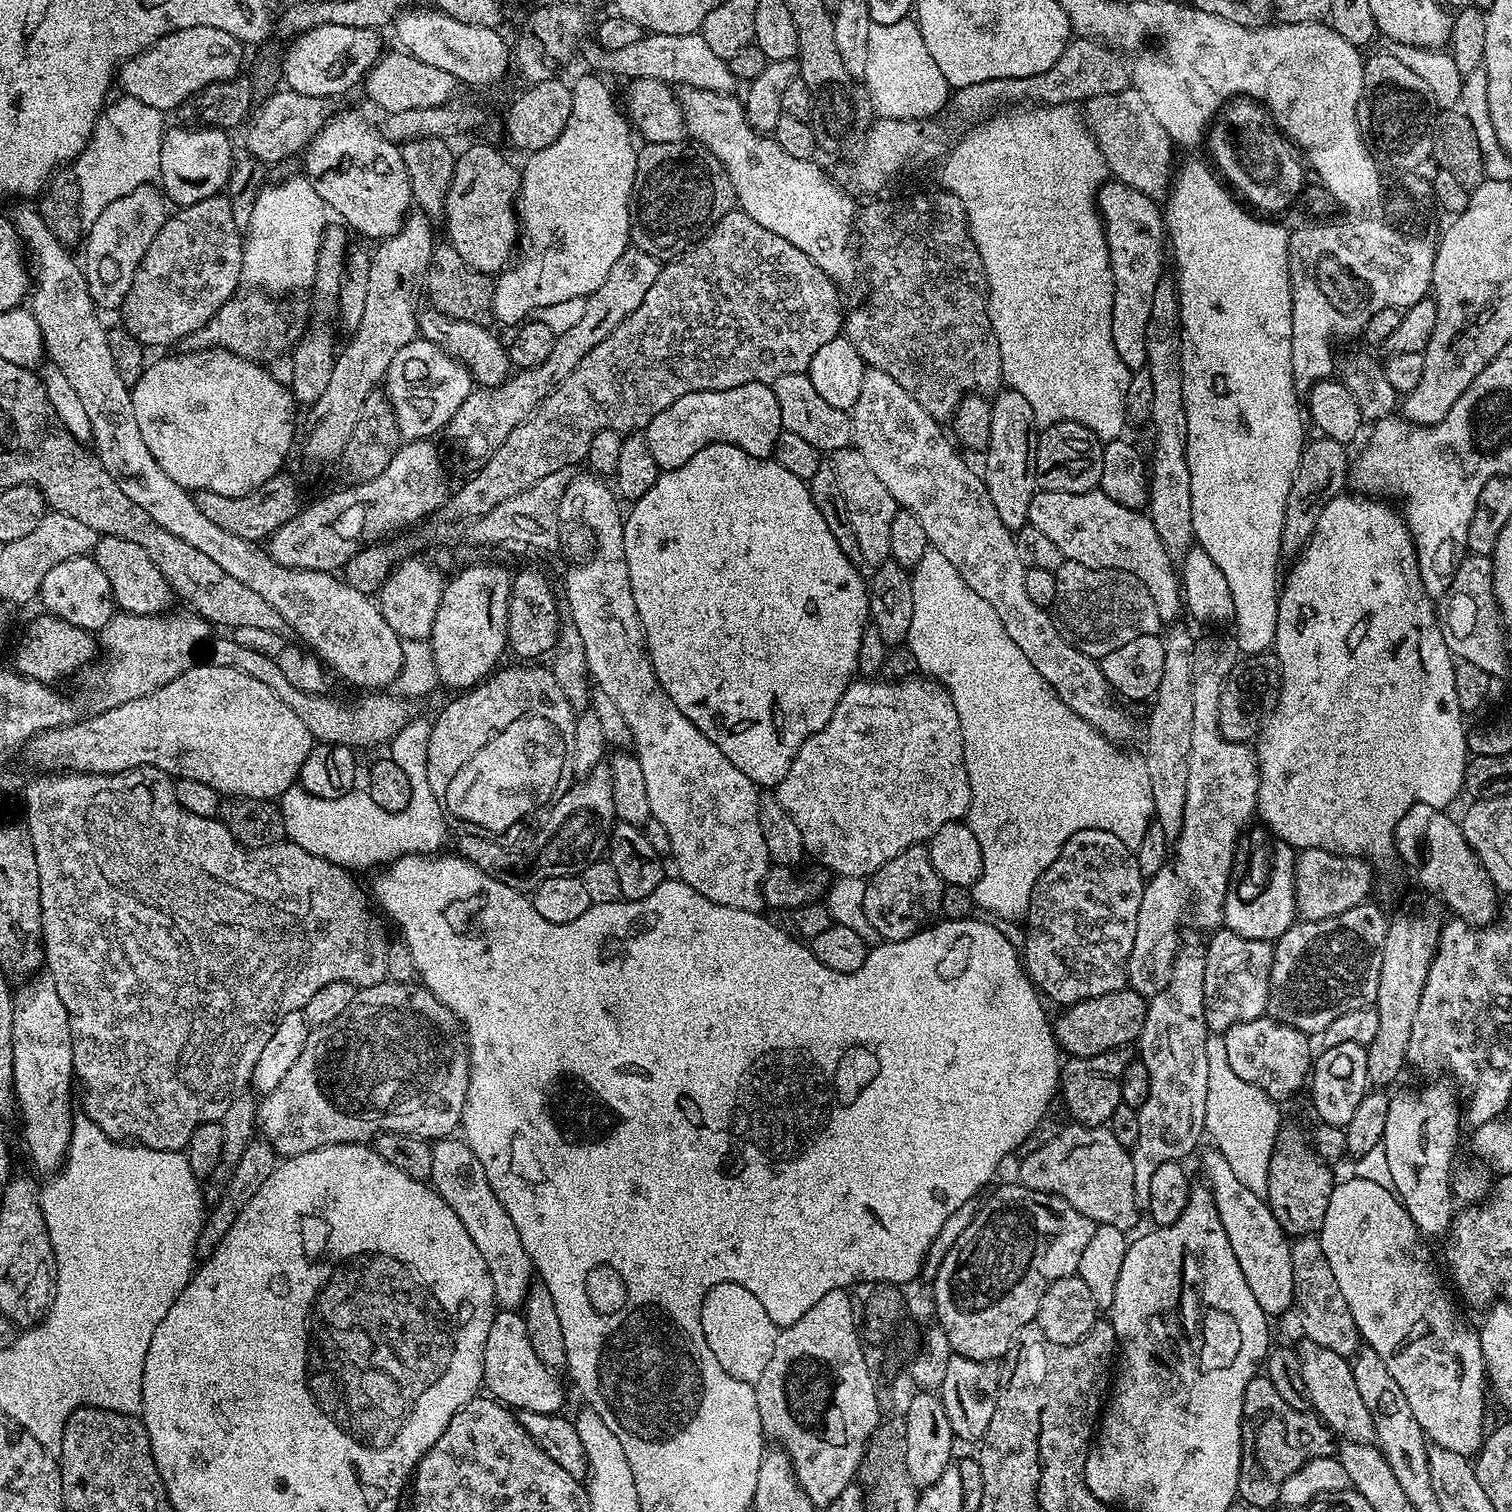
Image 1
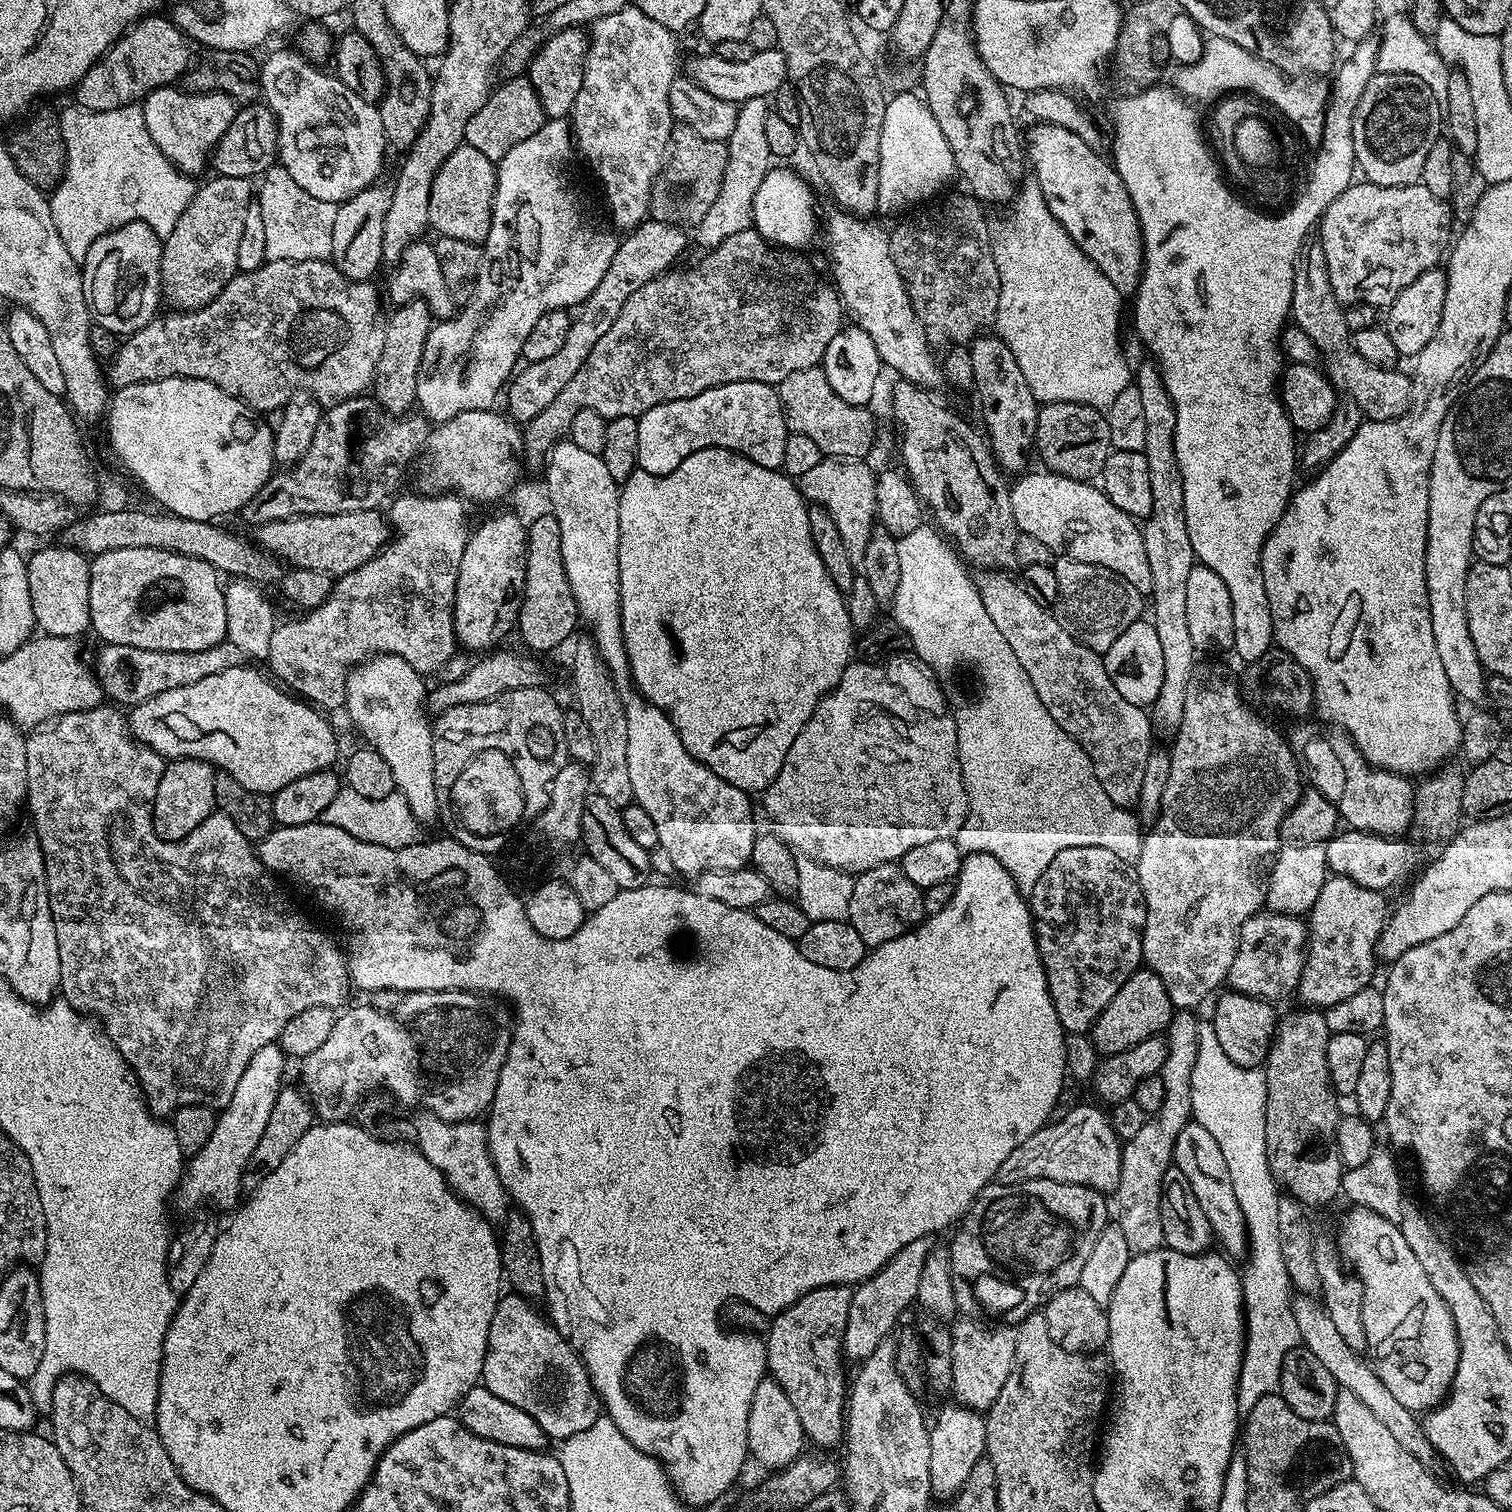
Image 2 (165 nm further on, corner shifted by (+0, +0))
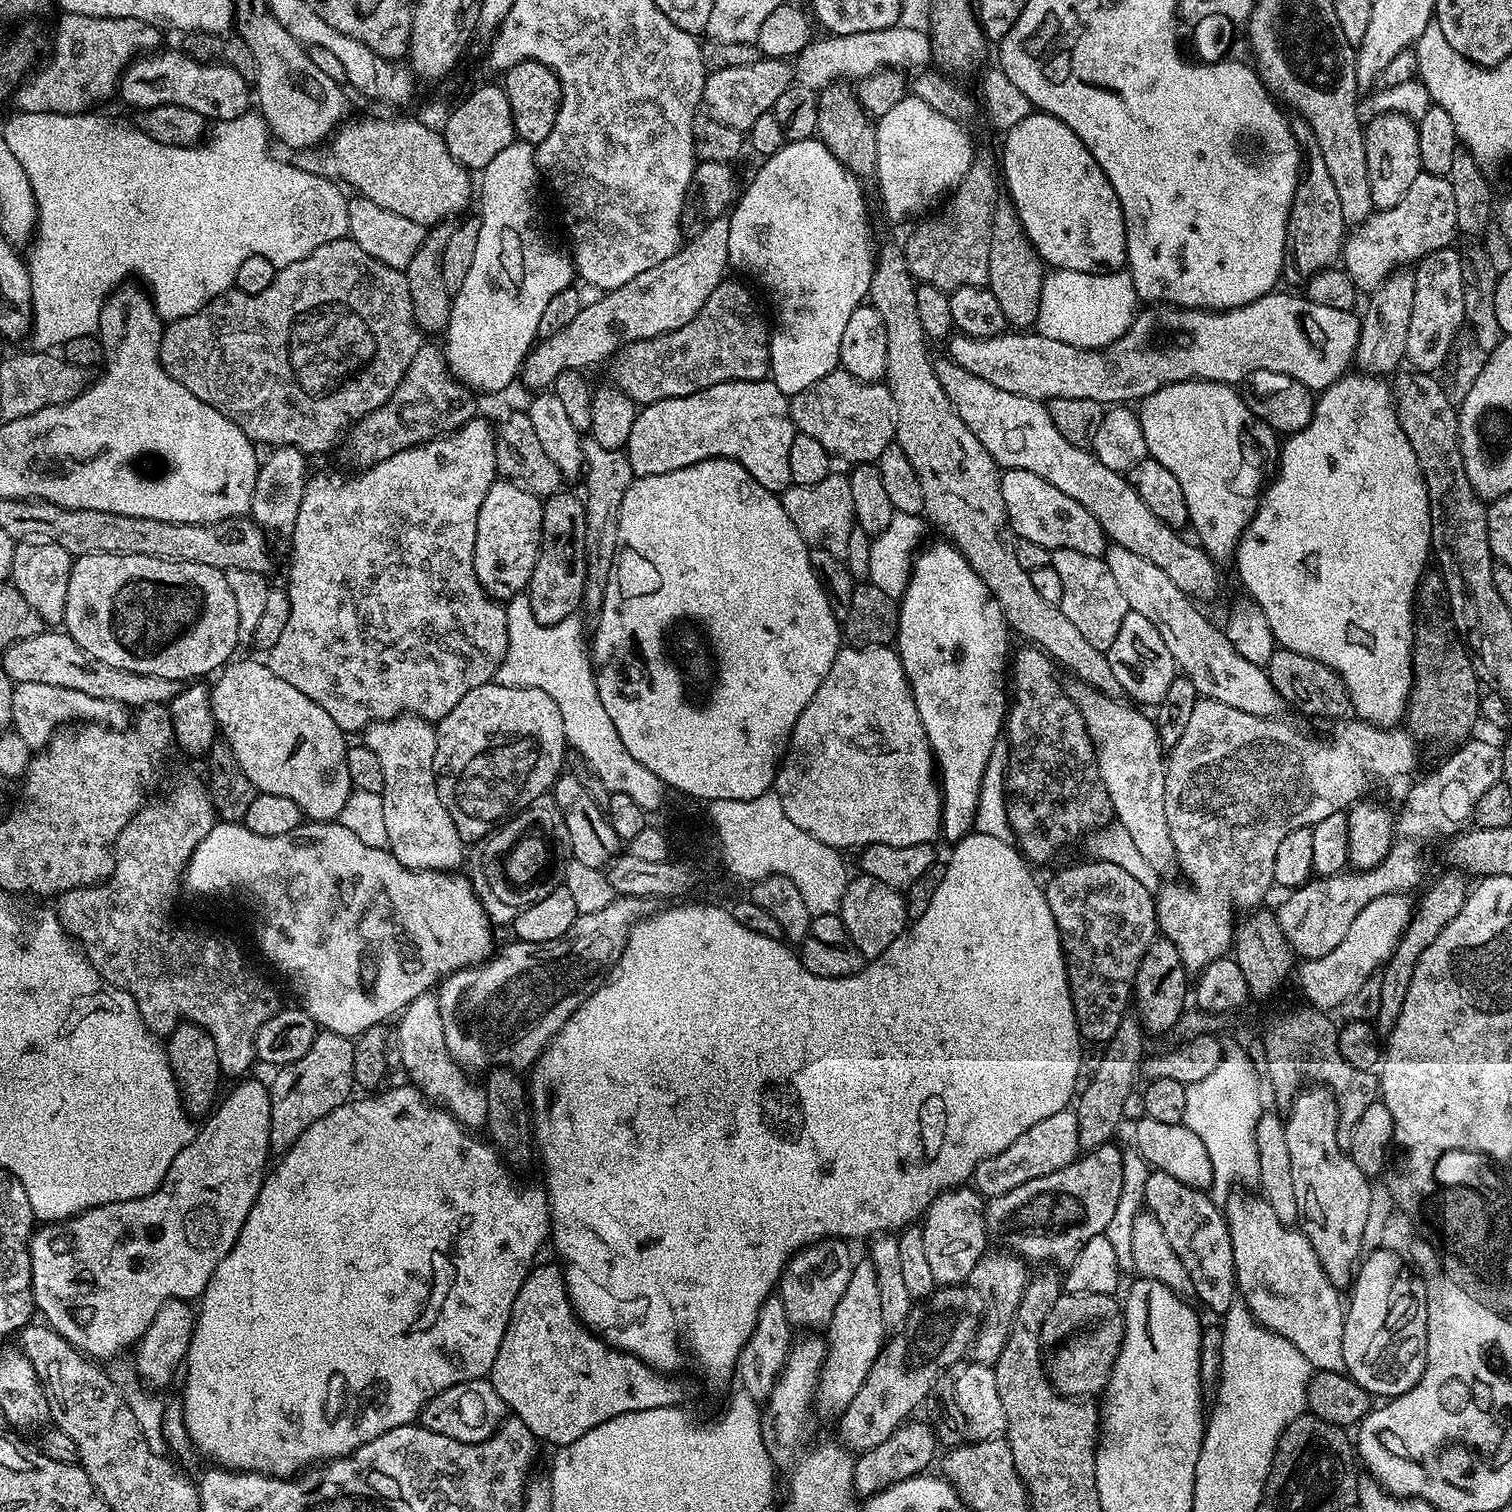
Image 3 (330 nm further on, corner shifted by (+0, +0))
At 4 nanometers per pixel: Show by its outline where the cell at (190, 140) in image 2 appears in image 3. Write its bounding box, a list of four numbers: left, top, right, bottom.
[118,50,250,122]

